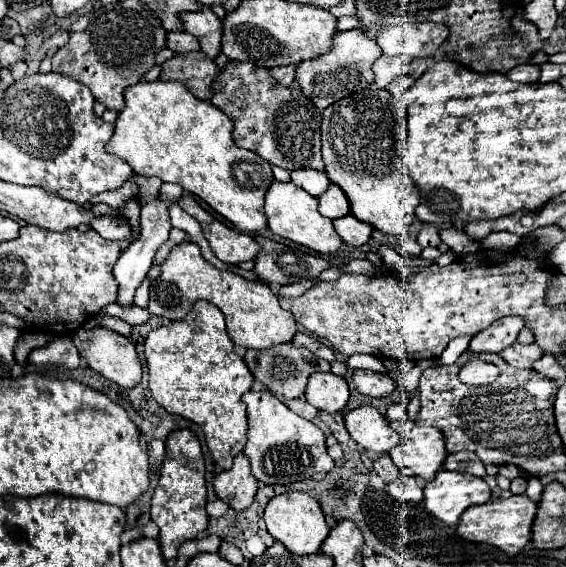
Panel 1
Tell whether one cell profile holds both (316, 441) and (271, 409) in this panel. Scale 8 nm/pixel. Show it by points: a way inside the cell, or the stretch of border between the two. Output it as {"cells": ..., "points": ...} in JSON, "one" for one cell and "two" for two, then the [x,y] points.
{"cells":"one","points":[[299,423],[275,419]]}

